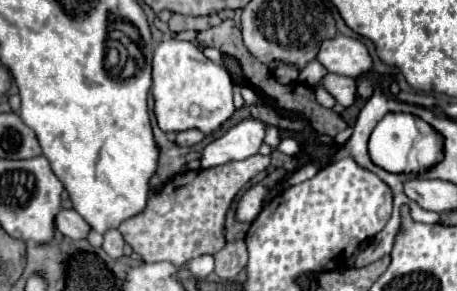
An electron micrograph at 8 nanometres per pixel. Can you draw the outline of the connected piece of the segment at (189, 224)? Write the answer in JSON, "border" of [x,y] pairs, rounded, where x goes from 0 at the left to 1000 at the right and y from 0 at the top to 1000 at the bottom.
{"border":[[[554,533],[532,553],[510,553],[505,567],[484,567],[470,581],[431,581],[383,601],[361,629],[361,643],[326,677],[313,732],[278,753],[260,773],[269,821],[309,876],[313,897],[370,897],[379,911],[400,911],[409,890],[435,876],[470,876],[492,849],[492,739],[514,684],[514,670],[571,588],[584,581],[593,540]]]}

